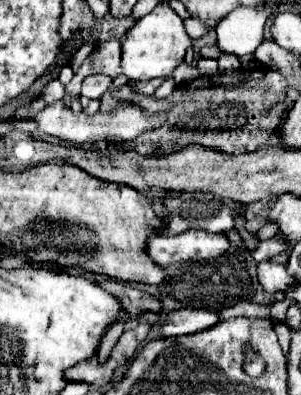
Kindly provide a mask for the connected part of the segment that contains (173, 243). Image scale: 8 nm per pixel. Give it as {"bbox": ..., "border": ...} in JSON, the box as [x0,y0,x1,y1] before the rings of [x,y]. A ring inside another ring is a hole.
{"bbox":[147,230,225,266],"border":[[[187,230],[179,236],[153,236],[147,242],[147,252],[159,266],[175,262],[205,262],[225,254],[225,234],[211,234],[207,230]]]}

